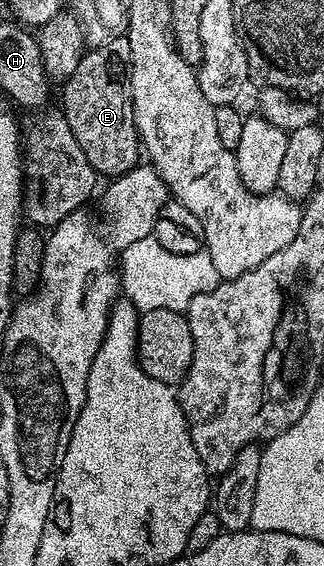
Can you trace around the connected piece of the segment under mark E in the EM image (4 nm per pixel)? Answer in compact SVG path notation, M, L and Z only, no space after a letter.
M125 36L117 38L116 40L108 40L108 44L100 44L99 46L87 49L83 54L80 64L76 64L76 72L72 72L72 76L61 87L62 103L60 109L63 116L66 118L68 125L72 128L72 133L76 138L80 148L84 150L84 155L88 158L88 163L97 171L99 175L110 174L109 176L117 176L128 172L134 166L139 165L140 162L140 139L138 137L138 129L134 123L134 109L132 108L132 96L130 95L130 61L132 60L132 48L128 48L128 40Z

